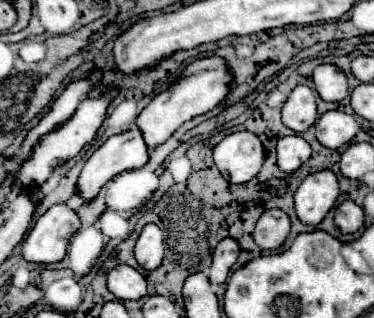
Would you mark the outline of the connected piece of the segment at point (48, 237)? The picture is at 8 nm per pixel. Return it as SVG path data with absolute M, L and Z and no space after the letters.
M65 204L51 206L37 218L29 236L23 240L23 260L35 264L53 264L63 260L69 238L79 230L79 226L81 222L75 210L69 210Z

